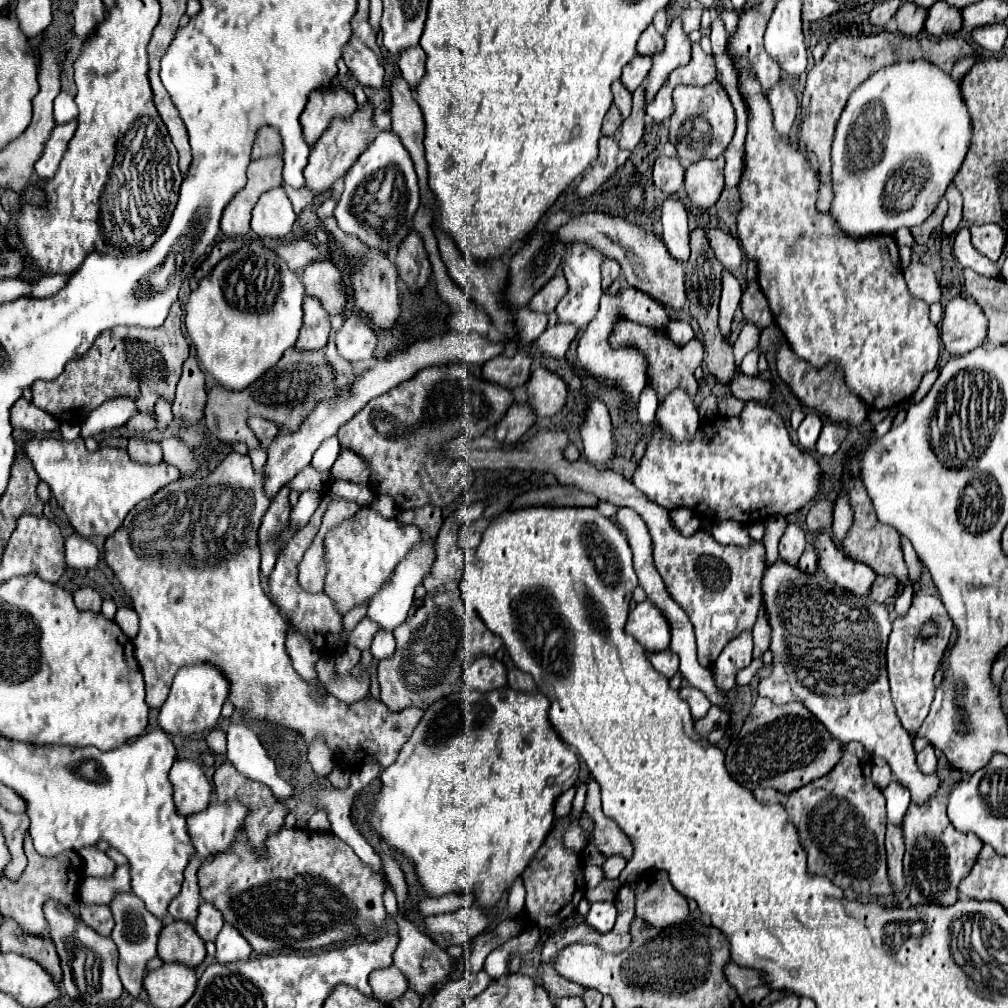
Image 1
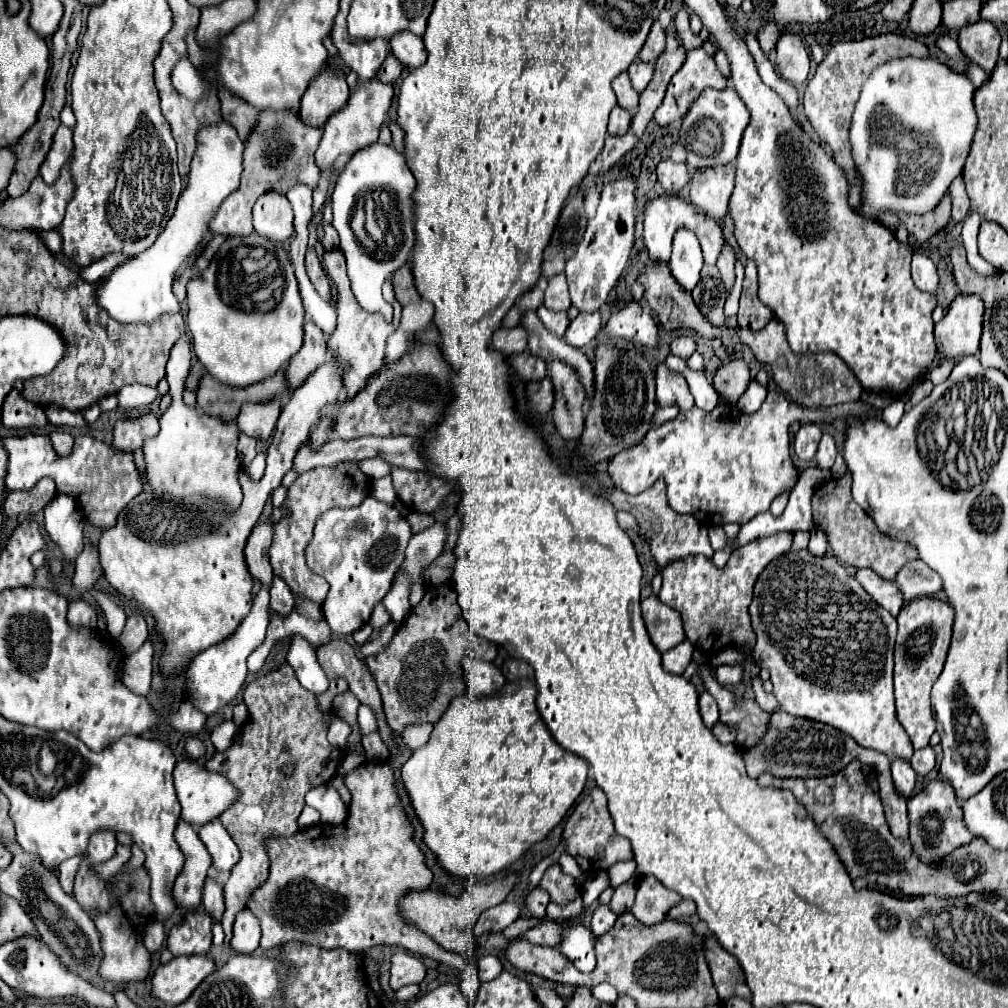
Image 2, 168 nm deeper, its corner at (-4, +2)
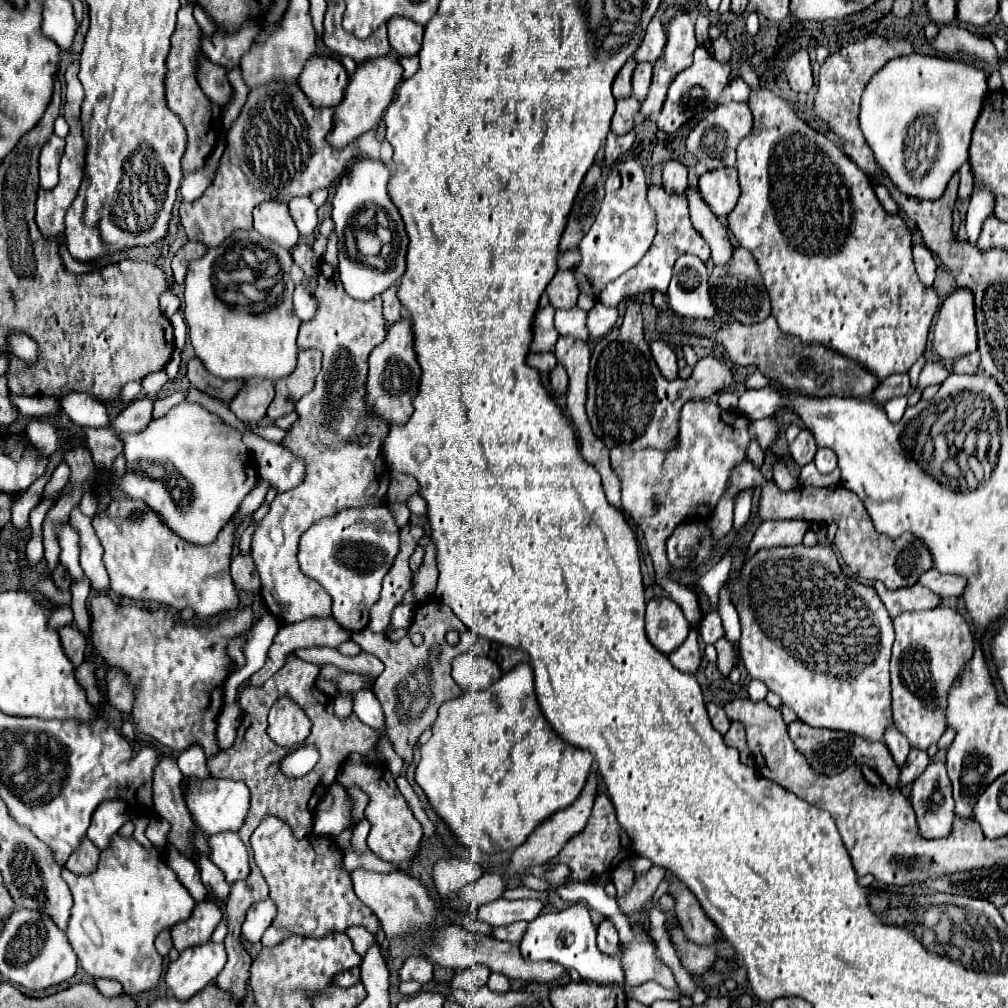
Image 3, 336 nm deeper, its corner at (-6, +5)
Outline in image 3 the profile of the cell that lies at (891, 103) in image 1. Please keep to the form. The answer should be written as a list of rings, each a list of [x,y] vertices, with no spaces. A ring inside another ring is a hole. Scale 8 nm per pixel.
[[[918,53],[896,57],[868,81],[860,103],[860,129],[876,163],[904,195],[936,201],[950,177],[968,161],[970,133],[986,95],[988,85],[982,69]],[[916,121],[924,125],[924,131],[912,133],[906,141],[908,125]]]

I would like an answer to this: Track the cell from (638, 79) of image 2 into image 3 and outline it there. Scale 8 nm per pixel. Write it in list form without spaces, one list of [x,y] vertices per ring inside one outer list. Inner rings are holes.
[[[638,63],[632,75],[632,95],[638,101],[646,99],[650,81],[652,81],[652,63]]]

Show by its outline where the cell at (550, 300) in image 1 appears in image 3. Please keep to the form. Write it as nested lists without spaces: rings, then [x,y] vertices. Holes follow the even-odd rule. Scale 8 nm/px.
[[[560,271],[546,287],[546,295],[554,309],[570,309],[578,299],[578,283],[574,283],[572,271]]]

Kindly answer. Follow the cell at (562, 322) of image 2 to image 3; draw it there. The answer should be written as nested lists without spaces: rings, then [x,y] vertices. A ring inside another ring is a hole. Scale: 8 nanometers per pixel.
[[[572,307],[572,309],[556,309],[556,329],[560,335],[570,335],[574,339],[586,341],[586,311]]]

